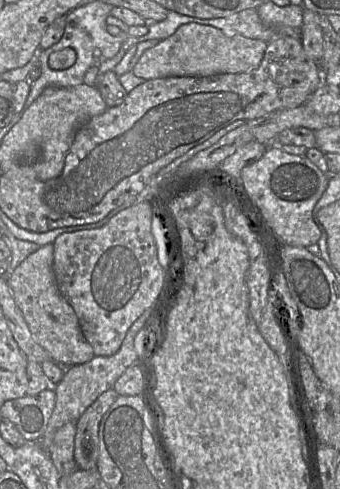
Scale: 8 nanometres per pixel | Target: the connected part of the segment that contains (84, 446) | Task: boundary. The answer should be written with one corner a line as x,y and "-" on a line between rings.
114,389
102,393
76,422
74,460
78,469
97,469
99,456
99,425
119,394

